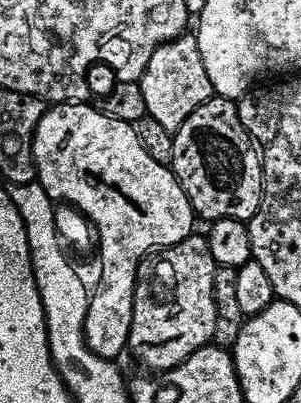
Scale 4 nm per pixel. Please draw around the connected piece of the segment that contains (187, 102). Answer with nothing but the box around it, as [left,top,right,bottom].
[139,34,214,133]

